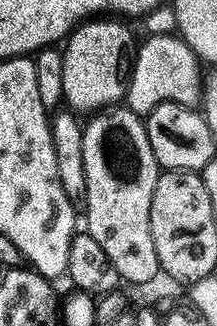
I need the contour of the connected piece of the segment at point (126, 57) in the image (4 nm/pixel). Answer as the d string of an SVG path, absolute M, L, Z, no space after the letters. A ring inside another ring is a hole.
M90 19L69 34L63 45L63 101L70 110L92 115L116 106L124 98L135 56L133 33L125 25L121 19Z

